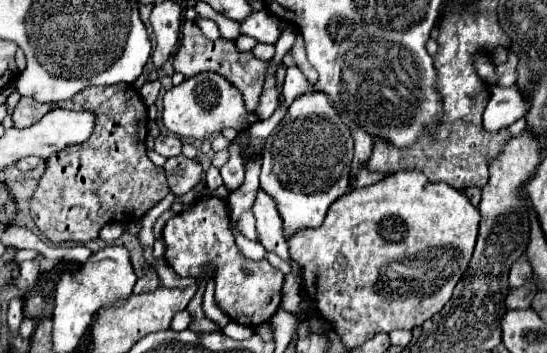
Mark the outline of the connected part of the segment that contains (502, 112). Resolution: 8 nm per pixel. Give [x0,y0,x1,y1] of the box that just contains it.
[484,88,526,130]

